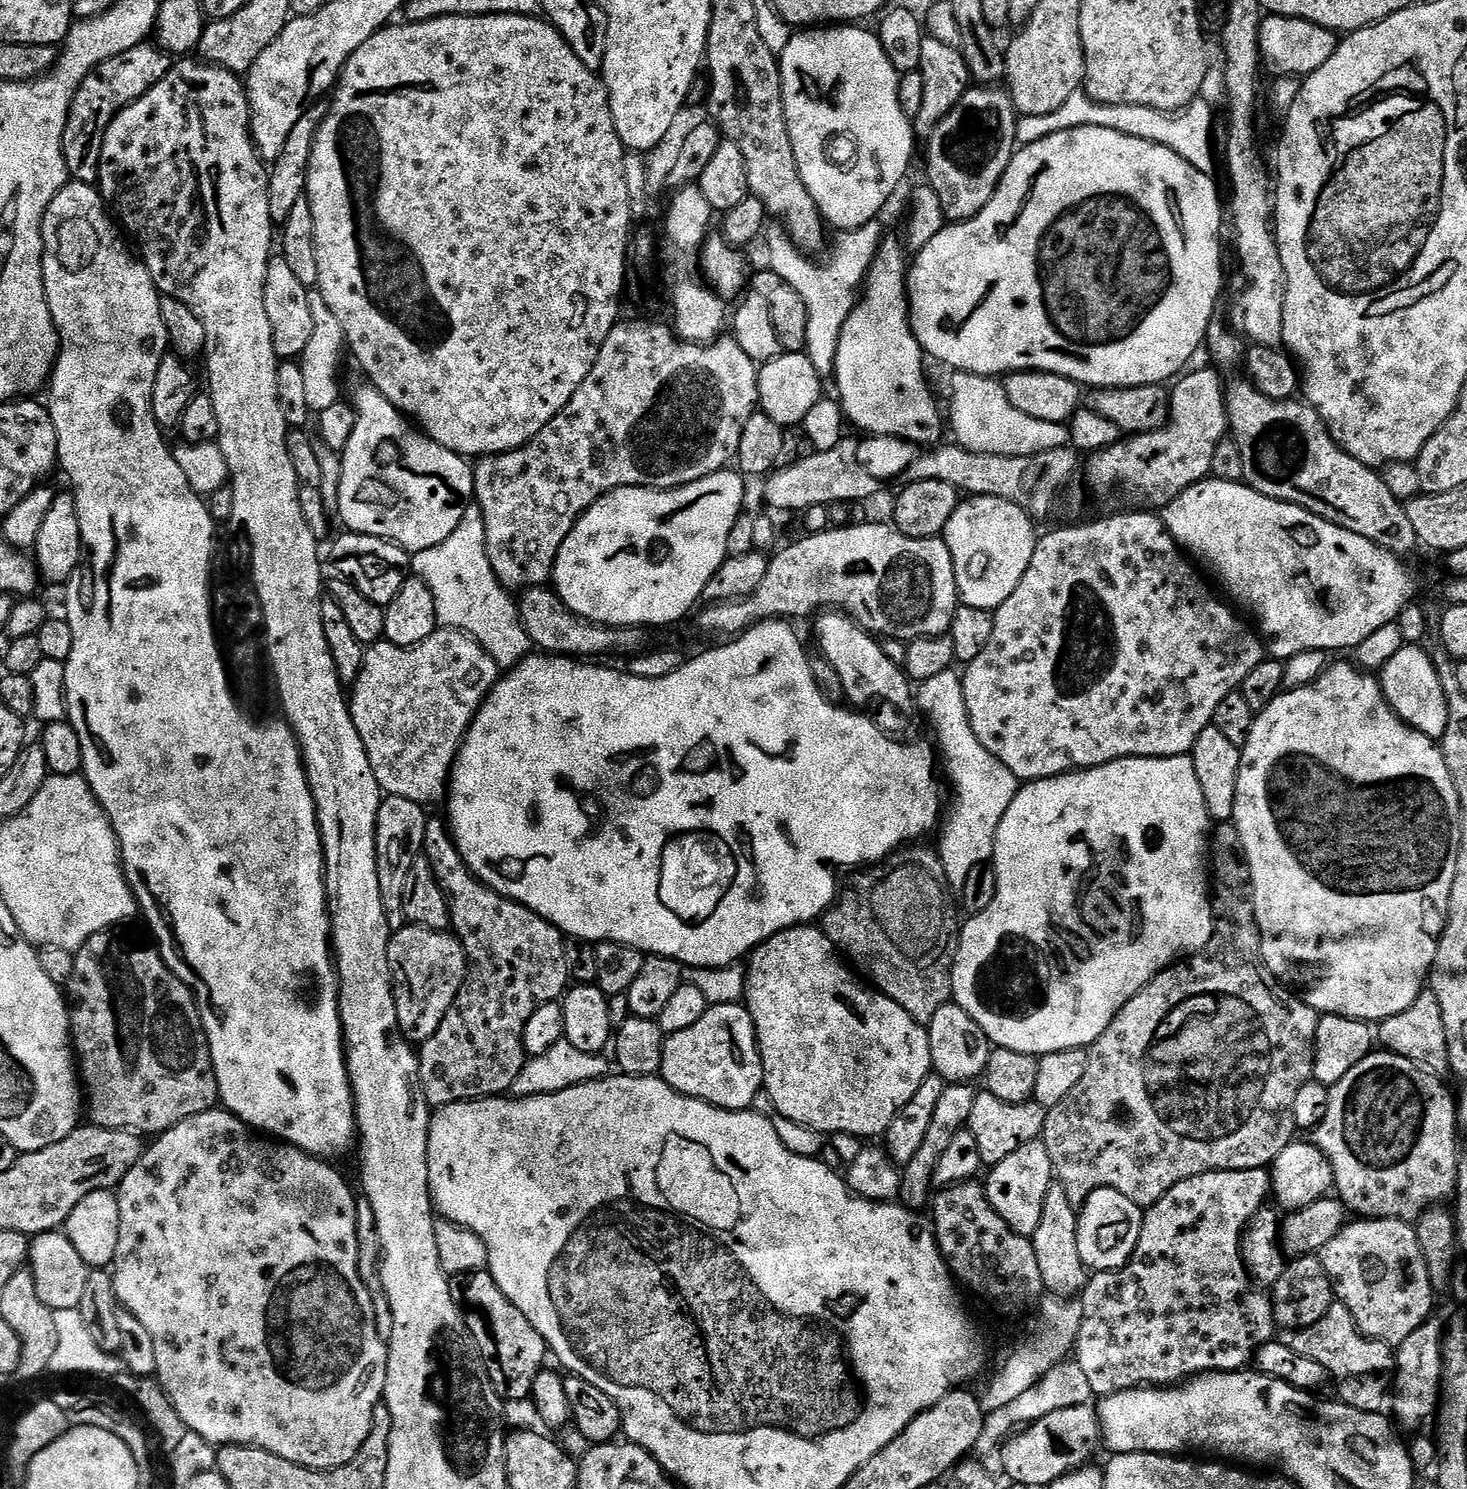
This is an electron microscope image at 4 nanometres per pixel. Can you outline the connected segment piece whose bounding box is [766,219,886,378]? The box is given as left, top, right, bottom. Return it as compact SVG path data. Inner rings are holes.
M879 219L866 222L861 228L851 229L850 235L840 234L832 244L832 253L828 260L821 264L815 264L815 259L809 258L801 252L787 232L779 226L767 229L766 241L768 240L768 264L767 267L778 278L790 282L798 295L802 297L804 307L804 352L814 364L814 370L822 378L833 375L836 366L836 354L838 352L838 338L842 334L842 326L846 318L852 313L858 293L862 285L868 279L868 271L878 254L880 244L886 238L886 232L880 225Z

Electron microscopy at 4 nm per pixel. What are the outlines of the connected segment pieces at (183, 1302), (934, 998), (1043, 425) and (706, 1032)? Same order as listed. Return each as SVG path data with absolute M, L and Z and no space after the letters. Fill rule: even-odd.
M227 1110L194 1114L194 1118L178 1122L153 1140L156 1141L145 1147L138 1162L128 1171L126 1178L122 1178L116 1192L118 1250L110 1271L119 1307L134 1314L154 1341L155 1379L160 1381L188 1431L200 1435L212 1445L258 1446L262 1450L270 1450L270 1454L278 1454L278 1458L286 1458L286 1462L307 1468L327 1470L350 1462L350 1458L362 1450L370 1434L372 1415L383 1401L388 1377L388 1346L378 1334L374 1302L370 1298L370 1290L366 1290L364 1285L362 1268L356 1265L362 1247L360 1235L356 1233L358 1196L328 1165L331 1163L327 1159L311 1156L287 1142L257 1138L253 1129Z
M908 846L897 851L879 870L861 871L861 876L845 892L843 889L839 893L832 907L824 913L822 930L836 949L849 961L852 959L851 963L873 980L871 983L879 991L898 1002L910 1018L926 1026L934 1014L938 1014L938 1010L953 999L952 961L956 955L962 918L960 920L957 901L944 879L939 855L933 849L931 852L928 848L916 847L920 846Z
M956 372L953 375L952 380L952 420L950 416L950 432L954 435L955 443L959 444L960 447L970 450L971 452L977 452L978 454L1006 454L1007 456L1025 456L1026 454L1038 454L1039 452L1045 452L1046 450L1054 450L1055 448L1062 448L1068 444L1068 430L1063 423L1042 421L1039 418L1032 418L1029 414L1024 414L1017 409L1008 399L1006 390L1004 389L1003 383L999 379L991 376L979 376L973 372Z
M743 1003L713 1004L686 1030L667 1037L662 1050L662 1066L658 1073L675 1092L724 1108L727 1112L743 1112L752 1108L756 1096L761 1095L764 1086L764 1067L760 1048L756 1045L756 1027L752 1016Z

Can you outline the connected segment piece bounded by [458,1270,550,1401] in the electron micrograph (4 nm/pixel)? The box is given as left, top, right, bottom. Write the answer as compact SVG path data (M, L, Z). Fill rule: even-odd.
M470 1272L463 1277L461 1284L464 1285L458 1288L458 1296L464 1307L464 1319L490 1368L492 1363L491 1371L500 1375L499 1395L505 1401L529 1399L534 1378L545 1367L544 1359L550 1356L547 1342L534 1326L530 1326L526 1314L522 1314L522 1310L498 1290L498 1282L494 1282L491 1272Z

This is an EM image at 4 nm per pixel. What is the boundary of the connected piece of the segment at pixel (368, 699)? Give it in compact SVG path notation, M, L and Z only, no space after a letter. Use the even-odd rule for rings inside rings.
M441 627L434 634L430 634L430 638L426 638L426 642L413 648L394 646L387 642L371 645L365 651L364 661L356 683L351 685L350 707L352 709L352 721L354 726L358 726L362 746L366 746L366 758L370 758L370 766L374 770L374 778L378 778L381 793L398 798L410 798L410 802L418 802L425 806L436 804L439 800L441 803L445 799L448 782L452 775L452 763L456 761L456 756L460 753L460 745L464 743L464 736L472 724L472 719L476 717L480 703L484 701L488 691L496 685L497 679L498 669L494 658L490 658L490 654L486 654L486 650L476 641L476 637L469 636L467 632L459 632L456 628Z

